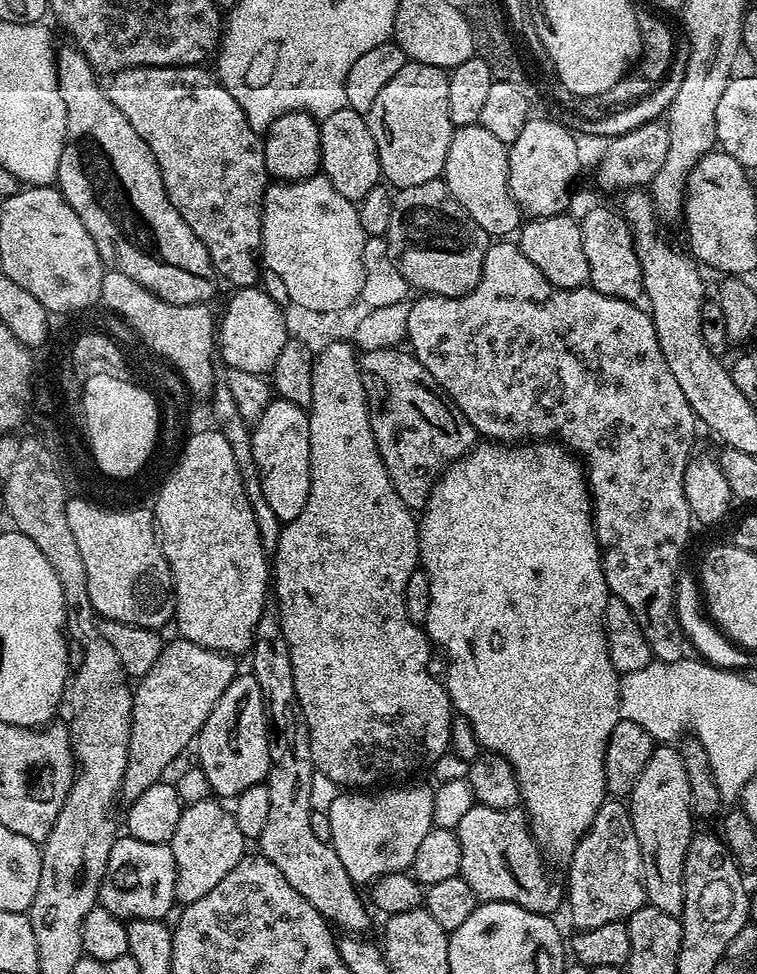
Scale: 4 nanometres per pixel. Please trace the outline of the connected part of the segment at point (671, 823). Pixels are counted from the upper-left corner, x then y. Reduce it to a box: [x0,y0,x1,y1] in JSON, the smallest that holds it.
[630,746,694,913]

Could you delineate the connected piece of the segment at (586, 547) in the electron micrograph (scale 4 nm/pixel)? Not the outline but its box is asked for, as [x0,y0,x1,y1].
[418,442,622,858]

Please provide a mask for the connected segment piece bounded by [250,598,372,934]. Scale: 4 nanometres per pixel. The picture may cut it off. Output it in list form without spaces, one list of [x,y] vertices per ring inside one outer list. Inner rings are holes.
[[[265,599],[264,615],[261,616],[252,635],[251,656],[252,668],[250,668],[250,674],[258,682],[258,686],[262,690],[264,709],[268,712],[268,753],[270,754],[270,766],[268,767],[266,781],[268,793],[270,794],[270,810],[266,813],[266,826],[262,826],[262,834],[258,838],[258,844],[260,844],[260,848],[258,848],[259,855],[265,856],[270,862],[274,862],[274,866],[278,866],[278,870],[282,870],[282,878],[286,878],[286,882],[290,882],[293,890],[298,894],[302,894],[302,898],[306,898],[306,902],[310,902],[310,906],[314,906],[314,910],[321,912],[329,925],[335,926],[337,929],[339,929],[338,927],[344,928],[340,930],[348,934],[364,934],[364,931],[372,924],[371,918],[368,917],[370,908],[365,897],[363,900],[356,893],[358,885],[351,880],[332,845],[326,842],[318,842],[314,829],[310,827],[310,814],[312,813],[310,782],[314,771],[312,755],[310,754],[310,738],[294,690],[294,670],[290,666],[290,650],[286,646],[286,634],[282,634],[275,599]]]

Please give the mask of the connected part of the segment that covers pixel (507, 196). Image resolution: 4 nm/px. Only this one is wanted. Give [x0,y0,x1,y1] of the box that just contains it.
[442,123,522,238]

